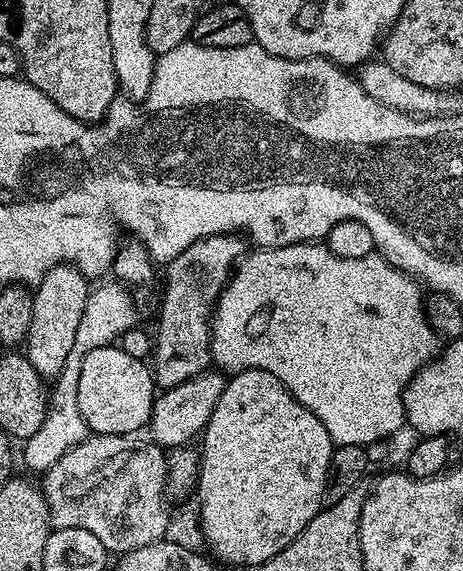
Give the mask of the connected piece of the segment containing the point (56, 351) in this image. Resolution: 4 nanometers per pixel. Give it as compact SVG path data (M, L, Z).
M60 263L34 288L33 321L29 321L25 354L29 365L37 369L44 381L58 379L61 369L65 369L65 361L73 349L73 337L77 337L77 325L81 325L85 313L88 294L87 276L69 263Z

